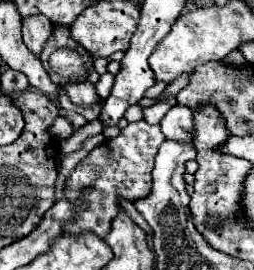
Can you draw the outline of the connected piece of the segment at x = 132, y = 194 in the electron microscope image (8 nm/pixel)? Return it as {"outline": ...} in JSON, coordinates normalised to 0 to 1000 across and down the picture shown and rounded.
{"outline":[[[571,441],[508,456],[453,515],[421,515],[343,574],[295,619],[295,633],[256,670],[256,737],[295,759],[295,796],[280,826],[248,826],[256,863],[366,856],[413,878],[437,856],[437,819],[476,767],[476,737],[539,744],[594,715],[594,626],[626,537],[642,530],[642,493],[626,463],[587,463]]]}

